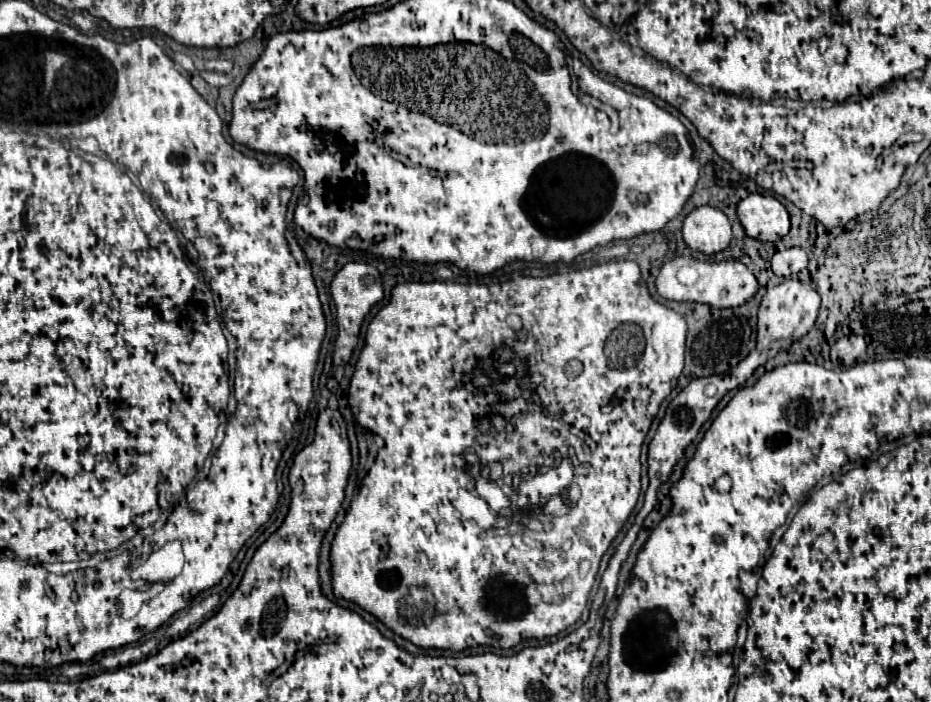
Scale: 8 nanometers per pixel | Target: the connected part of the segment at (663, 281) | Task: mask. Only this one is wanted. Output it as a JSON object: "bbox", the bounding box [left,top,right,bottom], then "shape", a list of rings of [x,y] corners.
{"bbox":[656,257,758,307],"shape":[[[676,257],[664,263],[656,279],[656,287],[664,299],[672,301],[696,301],[710,307],[738,307],[756,295],[758,281],[742,261],[724,259],[718,263],[710,263],[698,261],[694,257]]]}

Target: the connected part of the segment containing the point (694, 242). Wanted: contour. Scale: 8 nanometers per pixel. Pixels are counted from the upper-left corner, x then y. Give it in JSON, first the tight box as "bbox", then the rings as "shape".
{"bbox":[682,205,732,255],"shape":[[[700,205],[686,215],[682,235],[690,249],[712,255],[728,247],[732,239],[732,229],[728,217],[720,209]]]}

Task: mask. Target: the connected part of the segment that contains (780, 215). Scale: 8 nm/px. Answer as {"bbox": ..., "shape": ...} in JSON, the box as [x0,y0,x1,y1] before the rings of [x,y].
{"bbox":[738,193,790,241],"shape":[[[752,193],[738,203],[738,219],[748,237],[758,241],[780,241],[790,231],[786,207],[772,195]]]}

